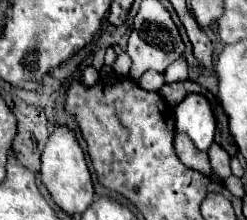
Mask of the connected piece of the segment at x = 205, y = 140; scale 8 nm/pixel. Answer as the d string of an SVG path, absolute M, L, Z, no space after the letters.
M196 93L188 95L174 109L174 119L176 119L178 133L188 135L200 151L210 149L210 145L214 143L216 119L214 119L214 113L212 113L206 97L196 95Z

